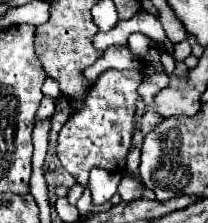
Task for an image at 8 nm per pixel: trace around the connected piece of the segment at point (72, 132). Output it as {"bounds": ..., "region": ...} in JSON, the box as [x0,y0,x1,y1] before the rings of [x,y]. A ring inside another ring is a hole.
{"bounds":[58,64,154,184],"region":[[[150,64],[142,66],[140,70],[106,70],[98,76],[94,86],[90,88],[88,96],[84,98],[82,108],[62,126],[58,136],[58,158],[62,166],[82,184],[88,182],[88,172],[92,166],[100,166],[108,172],[120,174],[126,168],[126,154],[132,146],[134,136],[134,114],[136,114],[136,100],[138,86],[146,76],[154,74]]]}

